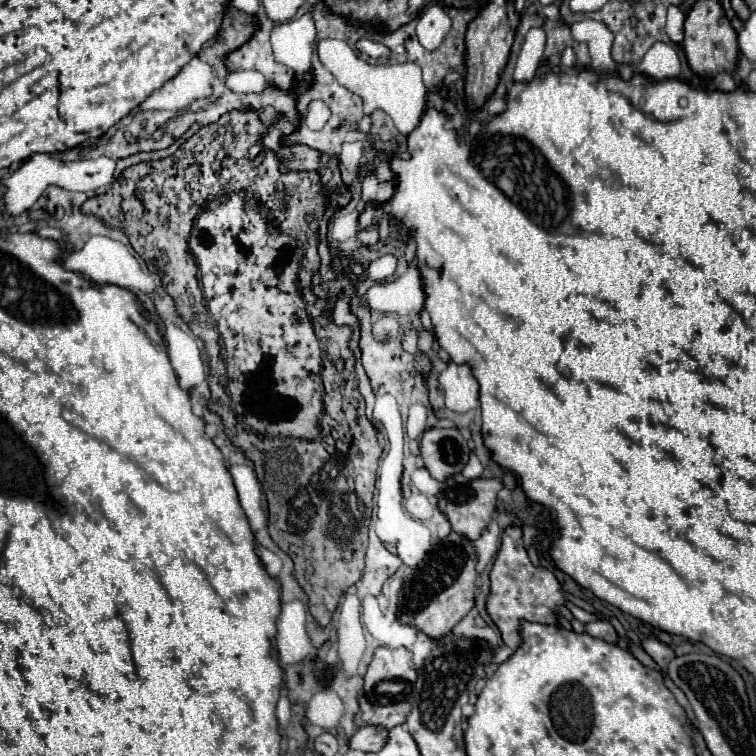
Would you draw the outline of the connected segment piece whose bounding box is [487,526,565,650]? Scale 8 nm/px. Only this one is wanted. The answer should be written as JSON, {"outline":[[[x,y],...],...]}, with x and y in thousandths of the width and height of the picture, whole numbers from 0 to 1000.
{"outline":[[[673,696],[665,701],[665,720],[657,730],[652,754],[649,754],[649,786],[644,794],[644,810],[652,823],[660,828],[665,849],[684,860],[689,847],[689,820],[710,825],[734,825],[739,828],[739,802],[747,799],[747,786],[739,767],[729,754],[718,749],[705,749],[697,728],[687,720],[692,701],[687,696]]]}

